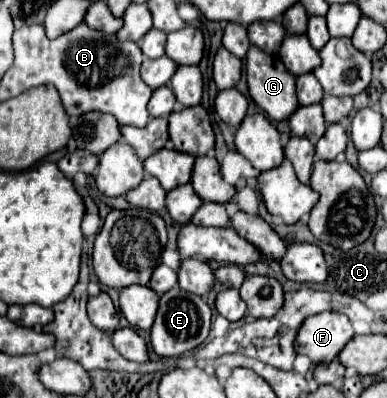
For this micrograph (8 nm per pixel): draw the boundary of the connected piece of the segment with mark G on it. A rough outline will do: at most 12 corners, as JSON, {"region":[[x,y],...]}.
{"region":[[254,45],[246,55],[250,97],[272,121],[298,105],[296,77]]}

